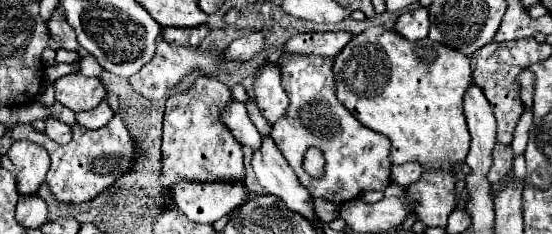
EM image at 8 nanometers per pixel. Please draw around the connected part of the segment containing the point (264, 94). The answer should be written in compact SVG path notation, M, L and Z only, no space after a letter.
M267 61L259 65L253 89L255 89L255 101L269 123L275 123L277 119L281 119L281 115L285 115L289 99L281 87L281 75L277 65Z

